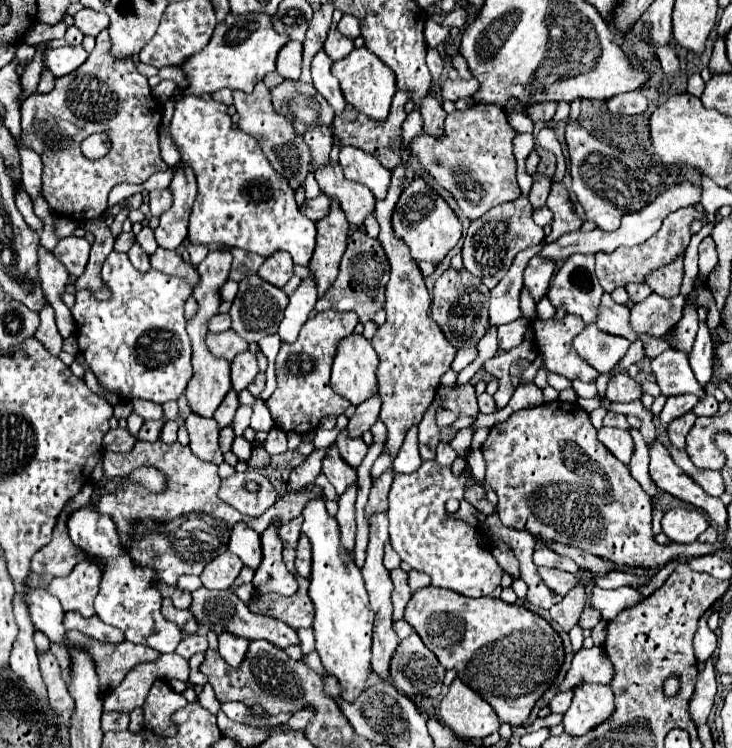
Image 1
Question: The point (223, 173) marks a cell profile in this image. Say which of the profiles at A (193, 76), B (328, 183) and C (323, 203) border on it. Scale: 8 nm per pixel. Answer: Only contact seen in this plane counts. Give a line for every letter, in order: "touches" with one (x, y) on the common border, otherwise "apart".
A: touches (192, 94)
B: apart
C: touches (305, 215)

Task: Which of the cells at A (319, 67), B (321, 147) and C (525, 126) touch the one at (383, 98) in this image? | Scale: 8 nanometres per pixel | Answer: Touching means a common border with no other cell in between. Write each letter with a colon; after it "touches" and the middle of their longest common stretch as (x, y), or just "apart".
A: touches (338, 83)
B: apart
C: apart

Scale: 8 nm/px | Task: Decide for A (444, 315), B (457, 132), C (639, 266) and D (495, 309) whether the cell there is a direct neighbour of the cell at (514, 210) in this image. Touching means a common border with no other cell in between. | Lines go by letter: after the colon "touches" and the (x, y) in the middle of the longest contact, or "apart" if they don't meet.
A: touches (477, 278)
B: touches (496, 206)
C: apart
D: touches (513, 260)

